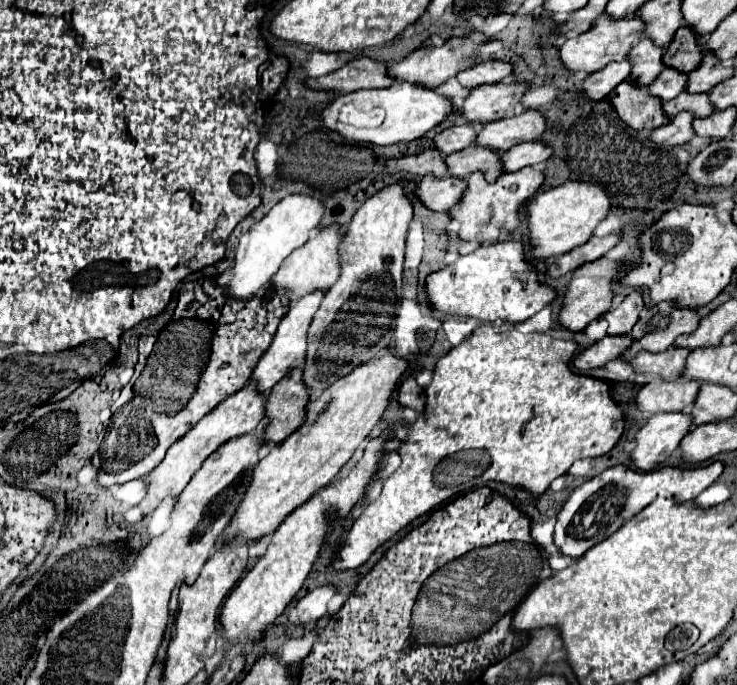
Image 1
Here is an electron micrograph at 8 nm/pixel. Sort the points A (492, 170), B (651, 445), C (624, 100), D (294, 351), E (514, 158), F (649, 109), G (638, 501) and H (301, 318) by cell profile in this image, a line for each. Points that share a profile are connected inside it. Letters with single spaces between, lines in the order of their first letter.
A
B
C F
D H
E
G

